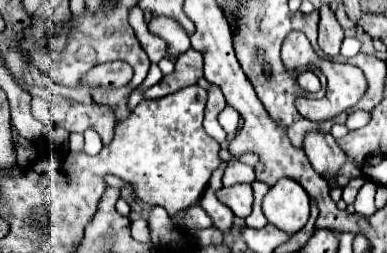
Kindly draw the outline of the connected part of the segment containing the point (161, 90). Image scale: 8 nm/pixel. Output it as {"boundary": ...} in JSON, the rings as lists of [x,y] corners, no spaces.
{"boundary":[[[189,49],[183,55],[177,57],[175,61],[175,71],[171,75],[165,75],[159,83],[155,83],[153,87],[149,87],[143,97],[145,99],[159,99],[165,97],[169,93],[175,93],[183,87],[195,85],[195,81],[203,75],[203,55],[199,55],[199,51]]]}

